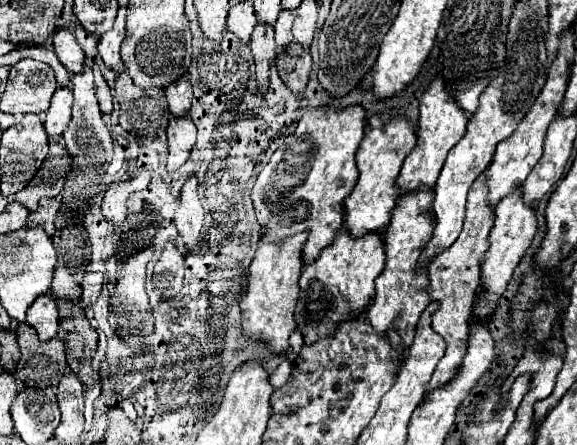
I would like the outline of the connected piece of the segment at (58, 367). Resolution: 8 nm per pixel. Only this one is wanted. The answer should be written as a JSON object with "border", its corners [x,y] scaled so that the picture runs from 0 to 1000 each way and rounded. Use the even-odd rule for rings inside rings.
{"border":[[[38,724],[28,737],[35,778],[35,809],[28,822],[28,849],[38,863],[69,863],[69,872],[97,872],[114,831],[111,773],[101,760],[83,769],[66,764],[62,742]]]}

